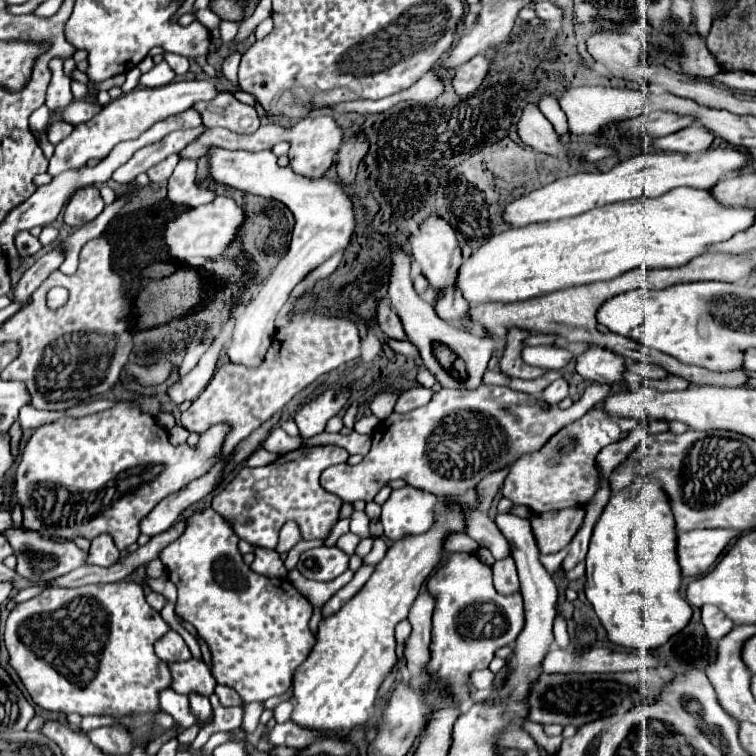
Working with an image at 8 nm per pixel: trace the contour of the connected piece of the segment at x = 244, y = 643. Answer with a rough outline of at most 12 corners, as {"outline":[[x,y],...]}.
{"outline":[[213,509],[161,561],[175,613],[245,703],[291,687],[317,641],[289,581],[243,563]]}

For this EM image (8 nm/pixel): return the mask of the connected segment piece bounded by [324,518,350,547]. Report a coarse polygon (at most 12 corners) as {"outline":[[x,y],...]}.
{"outline":[[350,518],[341,519],[324,545],[334,546],[338,538],[350,531]]}

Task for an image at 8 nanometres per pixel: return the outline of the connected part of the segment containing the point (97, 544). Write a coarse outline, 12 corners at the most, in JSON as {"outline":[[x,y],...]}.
{"outline":[[109,535],[91,541],[89,565],[109,567],[119,549]]}

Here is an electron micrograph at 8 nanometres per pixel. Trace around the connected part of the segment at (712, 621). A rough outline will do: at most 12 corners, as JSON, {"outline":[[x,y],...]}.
{"outline":[[715,605],[701,607],[705,631],[721,639],[735,627]]}

